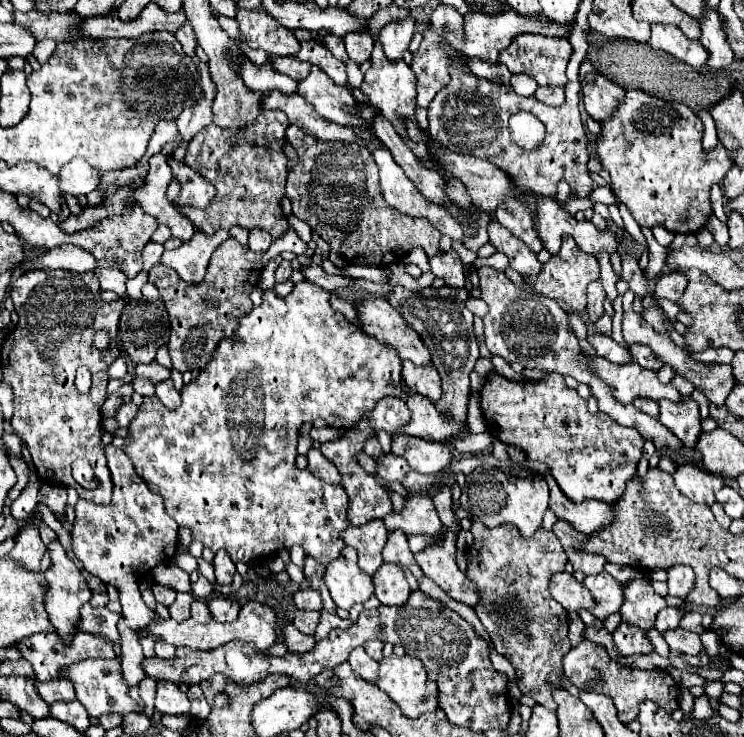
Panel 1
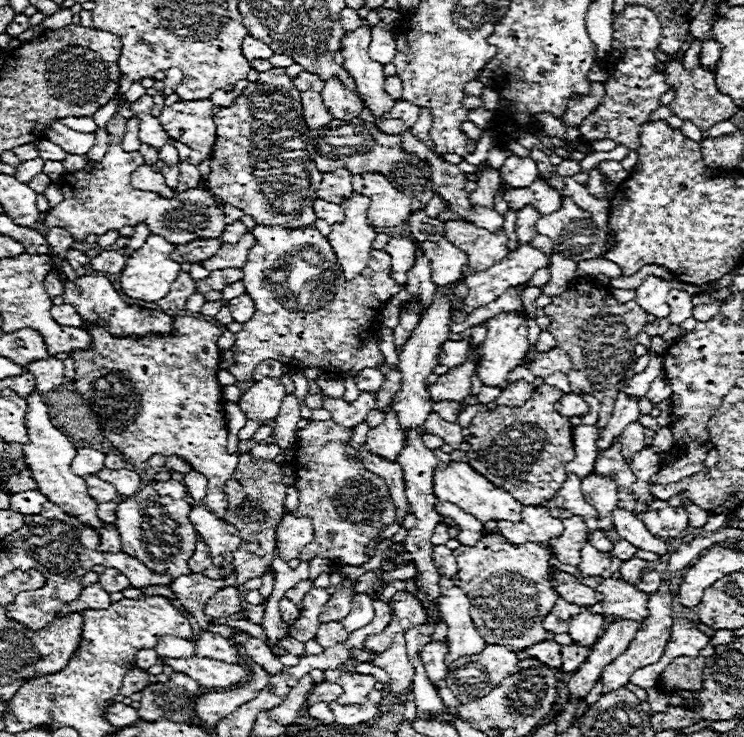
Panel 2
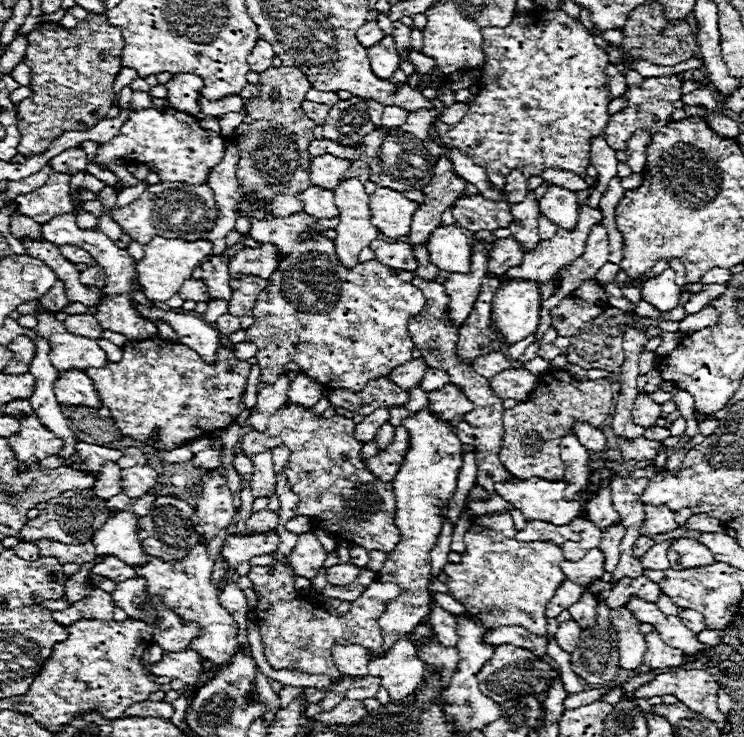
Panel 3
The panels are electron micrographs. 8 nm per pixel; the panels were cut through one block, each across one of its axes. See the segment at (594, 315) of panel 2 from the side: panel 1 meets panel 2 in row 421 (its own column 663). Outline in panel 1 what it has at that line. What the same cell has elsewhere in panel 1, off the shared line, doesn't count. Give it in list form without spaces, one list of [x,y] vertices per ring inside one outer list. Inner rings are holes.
[[[646,578],[628,580],[622,584],[622,590],[624,590],[624,604],[620,608],[622,620],[642,630],[654,628],[656,614],[666,606],[666,600],[654,592],[652,584]]]

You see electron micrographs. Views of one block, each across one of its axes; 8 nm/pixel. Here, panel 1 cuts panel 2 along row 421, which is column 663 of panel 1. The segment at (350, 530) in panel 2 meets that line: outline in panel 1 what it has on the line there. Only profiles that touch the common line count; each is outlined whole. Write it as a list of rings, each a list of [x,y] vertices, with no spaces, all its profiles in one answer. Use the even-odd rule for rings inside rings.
[[[648,308],[648,310],[642,312],[642,316],[644,316],[646,322],[650,322],[650,324],[654,326],[656,332],[666,332],[666,328],[664,328],[664,312],[662,312],[662,308]]]

